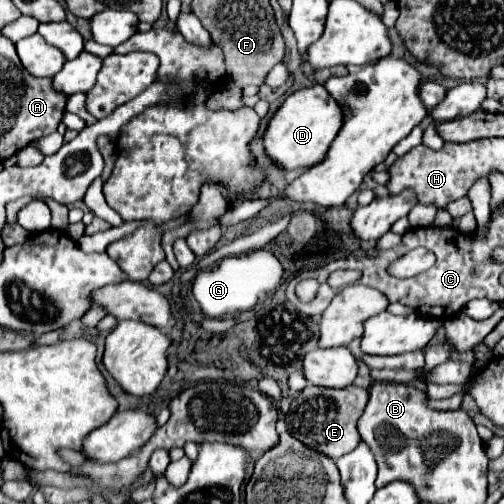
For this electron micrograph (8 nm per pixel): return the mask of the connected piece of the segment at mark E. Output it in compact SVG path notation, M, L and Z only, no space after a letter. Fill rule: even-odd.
M308 386L298 398L292 400L290 410L286 412L288 432L298 438L302 444L312 446L316 452L328 456L330 460L338 460L346 452L352 452L360 444L360 436L356 430L356 420L362 414L368 402L368 390L348 386L340 390ZM348 394L348 404L346 404Z

